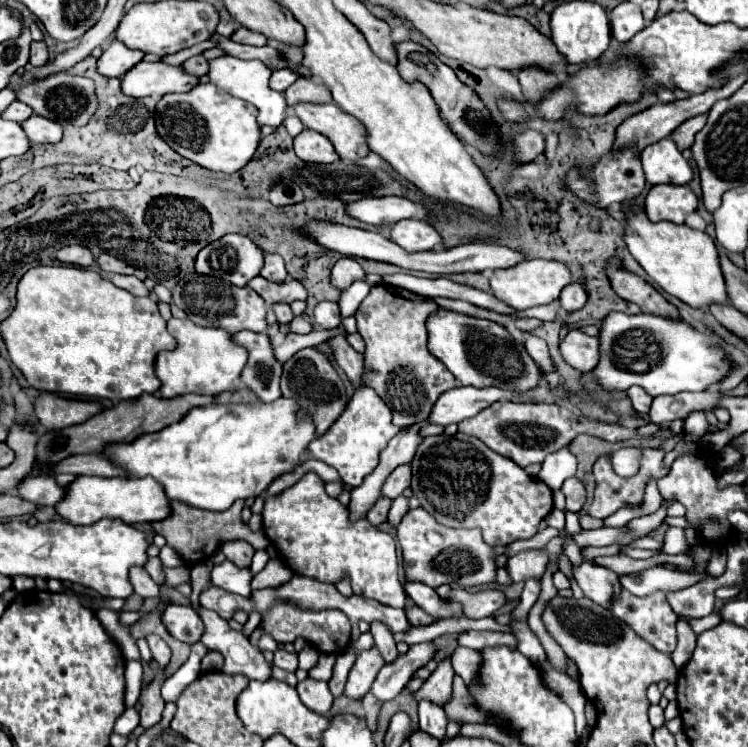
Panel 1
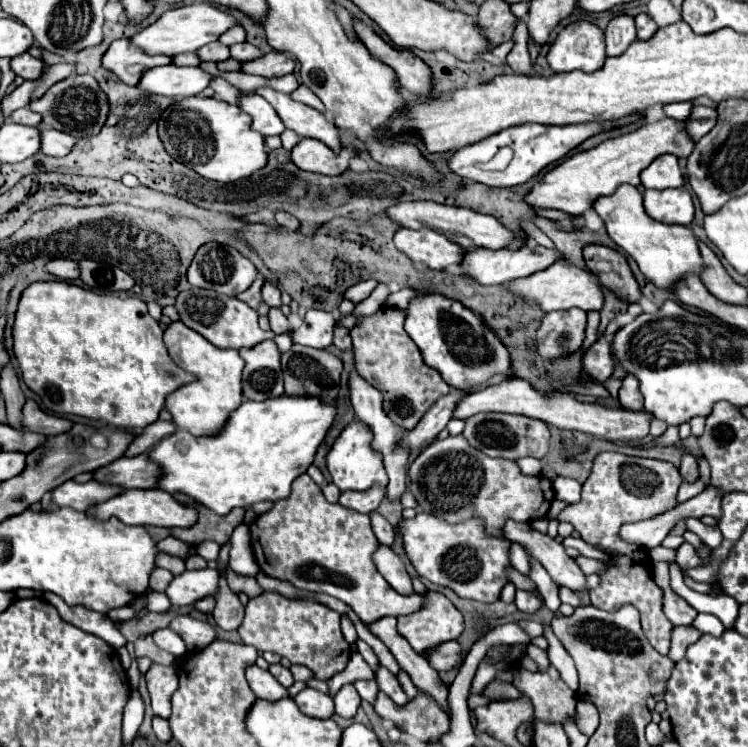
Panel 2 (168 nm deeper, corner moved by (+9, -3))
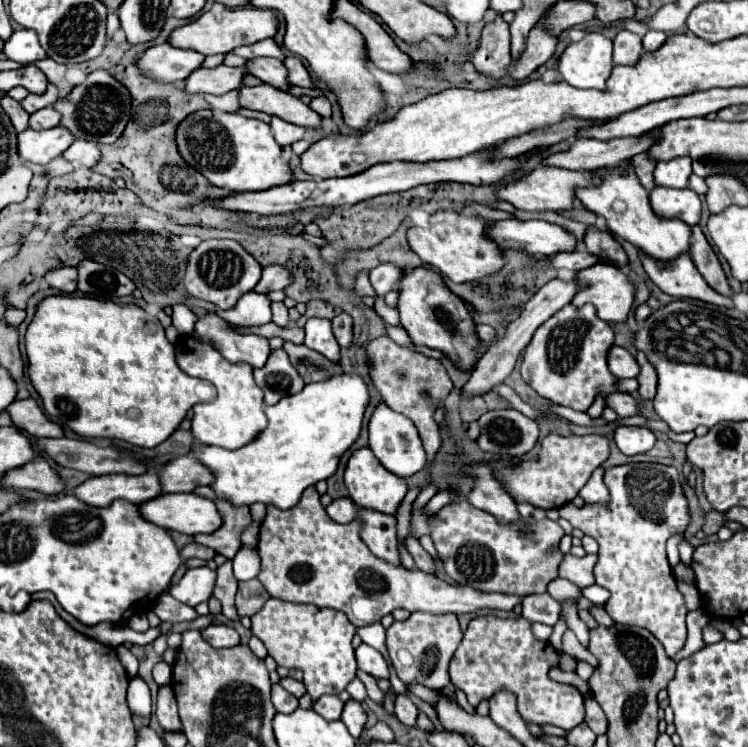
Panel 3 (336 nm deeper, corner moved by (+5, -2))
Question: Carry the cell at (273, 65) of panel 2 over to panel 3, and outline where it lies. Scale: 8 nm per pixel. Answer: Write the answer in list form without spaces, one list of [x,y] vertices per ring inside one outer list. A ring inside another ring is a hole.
[[[288,56],[288,58],[284,60],[284,64],[286,64],[286,68],[288,68],[288,80],[290,80],[290,84],[302,86],[302,88],[314,88],[314,82],[312,82],[312,78],[310,78],[310,74],[308,74],[308,70],[306,70],[306,66],[302,64],[300,58]]]

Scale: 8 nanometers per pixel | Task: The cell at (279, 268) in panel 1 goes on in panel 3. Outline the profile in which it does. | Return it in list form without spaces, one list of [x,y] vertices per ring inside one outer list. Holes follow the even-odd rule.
[[[274,302],[274,304],[272,304],[272,314],[274,314],[272,322],[278,322],[278,326],[286,328],[286,326],[290,324],[290,318],[288,318],[288,308],[286,308],[282,302]]]

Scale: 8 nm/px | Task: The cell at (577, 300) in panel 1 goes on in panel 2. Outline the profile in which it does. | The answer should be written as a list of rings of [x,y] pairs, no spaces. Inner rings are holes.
[[[578,309],[550,311],[538,329],[538,351],[544,359],[554,359],[576,351],[582,345],[586,329],[586,313]]]

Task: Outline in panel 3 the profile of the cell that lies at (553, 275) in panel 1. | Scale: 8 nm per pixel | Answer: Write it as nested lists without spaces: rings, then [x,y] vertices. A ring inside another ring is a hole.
[[[596,264],[578,272],[576,278],[584,282],[586,288],[574,296],[574,306],[594,304],[598,318],[604,322],[626,322],[636,286],[622,268],[614,264]]]

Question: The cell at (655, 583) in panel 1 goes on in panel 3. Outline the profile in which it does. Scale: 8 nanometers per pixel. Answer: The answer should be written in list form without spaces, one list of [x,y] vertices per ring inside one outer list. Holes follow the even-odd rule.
[[[592,584],[592,586],[584,588],[584,596],[586,596],[592,604],[596,604],[596,606],[604,606],[604,602],[610,598],[610,592],[604,590],[604,588],[600,588],[600,586],[596,586],[596,584]]]

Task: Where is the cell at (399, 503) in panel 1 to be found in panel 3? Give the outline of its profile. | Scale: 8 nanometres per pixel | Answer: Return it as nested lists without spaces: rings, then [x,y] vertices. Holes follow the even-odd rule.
[[[368,426],[370,450],[394,474],[408,478],[426,466],[416,426]]]

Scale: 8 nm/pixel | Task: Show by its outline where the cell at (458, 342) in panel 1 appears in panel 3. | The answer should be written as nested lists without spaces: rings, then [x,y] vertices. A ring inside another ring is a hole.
[[[418,268],[404,274],[400,280],[400,298],[396,308],[400,312],[400,322],[414,344],[442,350],[450,360],[458,364],[458,368],[472,370],[480,340],[476,338],[468,306],[462,298],[446,288],[440,274],[428,268]]]

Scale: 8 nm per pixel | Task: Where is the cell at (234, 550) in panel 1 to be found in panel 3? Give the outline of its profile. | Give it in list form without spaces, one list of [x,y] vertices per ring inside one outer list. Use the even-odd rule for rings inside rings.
[[[256,578],[248,580],[248,582],[240,582],[238,584],[238,594],[236,594],[238,618],[254,616],[268,598],[270,598],[270,594],[266,592],[266,588]]]

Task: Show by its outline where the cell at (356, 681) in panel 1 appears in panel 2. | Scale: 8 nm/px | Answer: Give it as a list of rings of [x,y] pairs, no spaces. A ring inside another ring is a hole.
[[[344,685],[336,697],[334,697],[334,703],[336,703],[336,713],[344,719],[352,719],[360,707],[360,695],[354,691],[354,685]]]

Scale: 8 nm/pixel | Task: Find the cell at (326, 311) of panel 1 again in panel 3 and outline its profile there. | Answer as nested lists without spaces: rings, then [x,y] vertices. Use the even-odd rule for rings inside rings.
[[[310,318],[306,322],[306,340],[304,344],[316,352],[320,352],[322,356],[326,356],[330,362],[338,362],[340,360],[340,346],[332,334],[332,326],[330,320],[322,320],[322,318]]]

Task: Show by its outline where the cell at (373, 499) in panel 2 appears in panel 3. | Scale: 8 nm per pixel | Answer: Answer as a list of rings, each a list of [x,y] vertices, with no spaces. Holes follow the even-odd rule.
[[[338,498],[332,500],[332,504],[326,508],[326,514],[330,516],[330,520],[338,522],[338,524],[348,524],[356,518],[360,506],[356,506],[350,498]]]

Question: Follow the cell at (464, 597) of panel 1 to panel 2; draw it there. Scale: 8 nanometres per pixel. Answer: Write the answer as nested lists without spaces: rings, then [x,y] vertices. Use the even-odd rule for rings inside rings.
[[[424,593],[424,603],[416,613],[398,617],[398,633],[408,639],[416,653],[424,653],[428,647],[436,647],[444,641],[458,639],[464,631],[464,615],[452,605],[452,601],[438,593]]]

